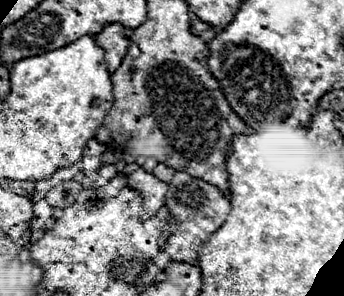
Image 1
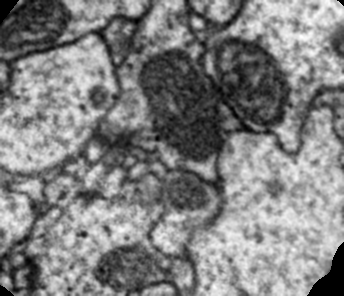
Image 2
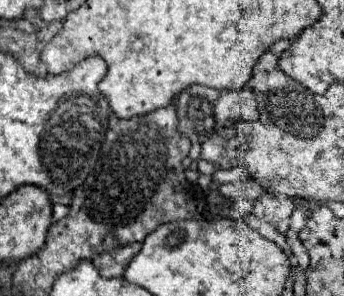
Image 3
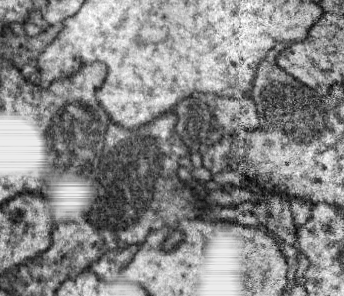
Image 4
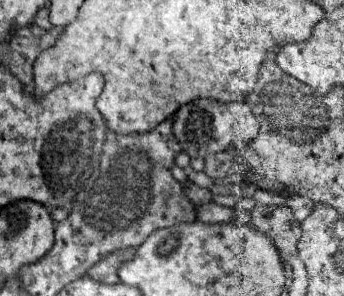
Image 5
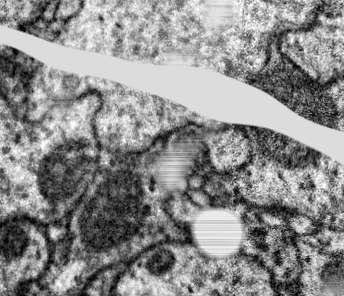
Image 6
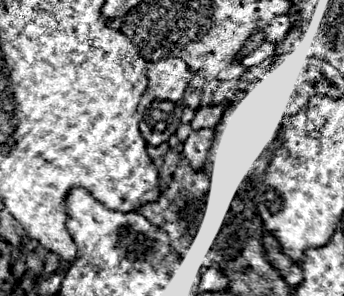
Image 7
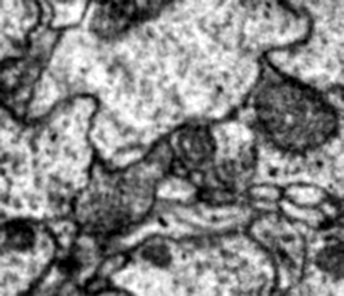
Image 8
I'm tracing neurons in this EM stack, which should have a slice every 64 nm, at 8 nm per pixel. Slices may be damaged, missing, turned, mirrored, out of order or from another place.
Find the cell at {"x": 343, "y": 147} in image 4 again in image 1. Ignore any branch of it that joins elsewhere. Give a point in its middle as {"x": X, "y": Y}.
{"x": 101, "y": 255}

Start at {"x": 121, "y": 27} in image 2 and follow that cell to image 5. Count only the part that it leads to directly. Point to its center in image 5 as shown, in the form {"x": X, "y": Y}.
{"x": 106, "y": 272}

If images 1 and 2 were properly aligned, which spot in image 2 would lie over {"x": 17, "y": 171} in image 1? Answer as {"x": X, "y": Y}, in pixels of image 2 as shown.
{"x": 17, "y": 167}

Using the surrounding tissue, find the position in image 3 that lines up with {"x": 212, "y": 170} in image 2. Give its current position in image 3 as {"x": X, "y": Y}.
{"x": 165, "y": 103}

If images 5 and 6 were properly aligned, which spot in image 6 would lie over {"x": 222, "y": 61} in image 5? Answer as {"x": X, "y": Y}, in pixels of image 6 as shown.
{"x": 227, "y": 44}

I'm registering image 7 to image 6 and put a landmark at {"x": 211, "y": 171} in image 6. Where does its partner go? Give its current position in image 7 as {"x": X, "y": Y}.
{"x": 177, "y": 100}

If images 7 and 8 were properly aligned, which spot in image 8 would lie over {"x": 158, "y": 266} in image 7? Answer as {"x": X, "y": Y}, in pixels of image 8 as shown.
{"x": 55, "y": 191}

